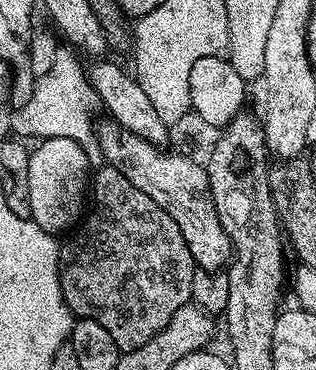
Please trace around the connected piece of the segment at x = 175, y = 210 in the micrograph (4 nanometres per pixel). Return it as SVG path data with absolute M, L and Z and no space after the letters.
M106 122L97 127L97 147L102 158L110 166L125 173L125 177L129 177L137 189L153 197L153 201L157 201L157 205L164 207L169 217L177 221L177 229L181 229L181 237L185 237L185 245L189 245L189 253L195 259L196 268L205 271L226 268L233 255L231 242L215 212L206 170L190 157L170 150L162 151L162 146L135 136L118 123Z

